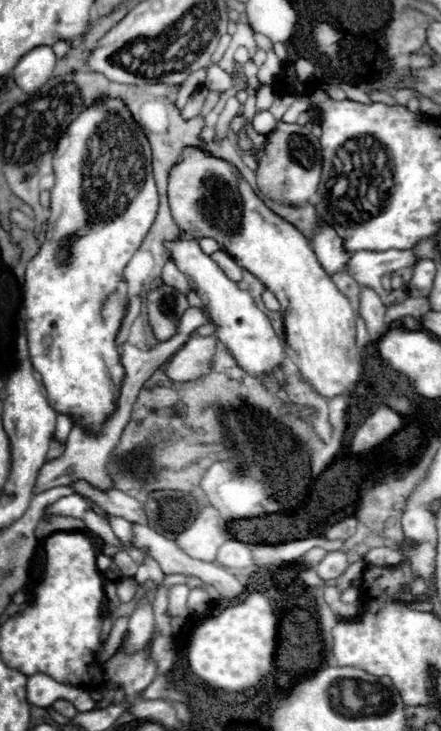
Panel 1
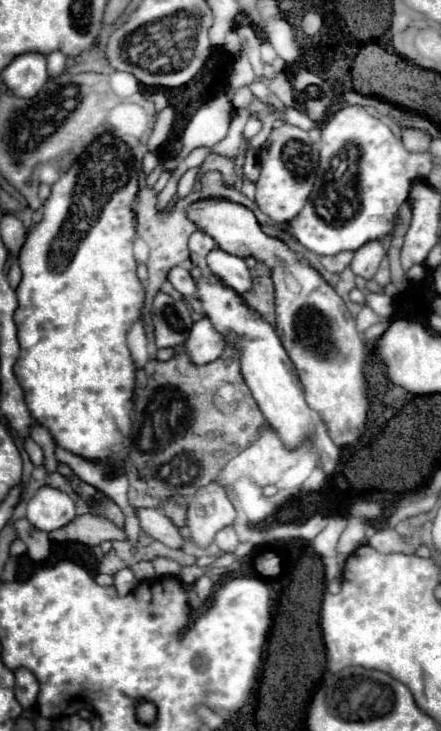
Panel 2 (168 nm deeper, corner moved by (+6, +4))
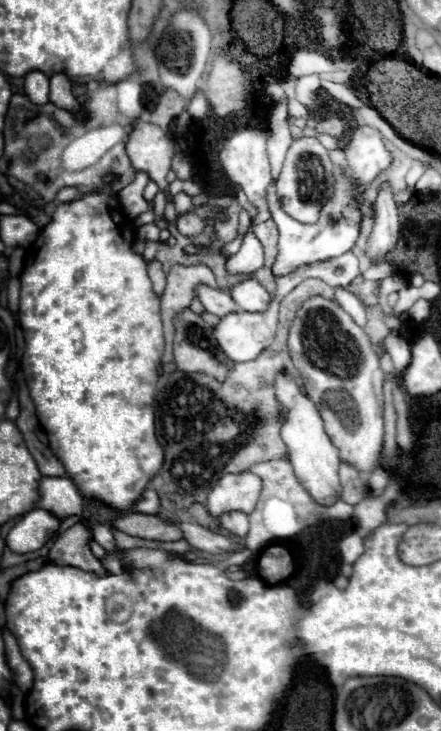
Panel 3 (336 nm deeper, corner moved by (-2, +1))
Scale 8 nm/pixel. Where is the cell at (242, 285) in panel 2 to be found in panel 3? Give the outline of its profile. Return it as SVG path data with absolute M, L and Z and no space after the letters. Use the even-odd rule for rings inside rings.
M252 276L240 280L230 290L230 296L244 312L266 312L268 304L272 302L272 296L266 292L266 288Z

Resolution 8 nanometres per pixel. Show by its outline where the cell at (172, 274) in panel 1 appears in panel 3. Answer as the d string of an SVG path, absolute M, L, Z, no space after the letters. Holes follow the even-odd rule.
M200 286L198 288L198 300L204 304L204 308L210 314L216 314L218 318L228 316L230 312L236 312L236 304L234 304L232 296L228 292L222 292L222 290Z

